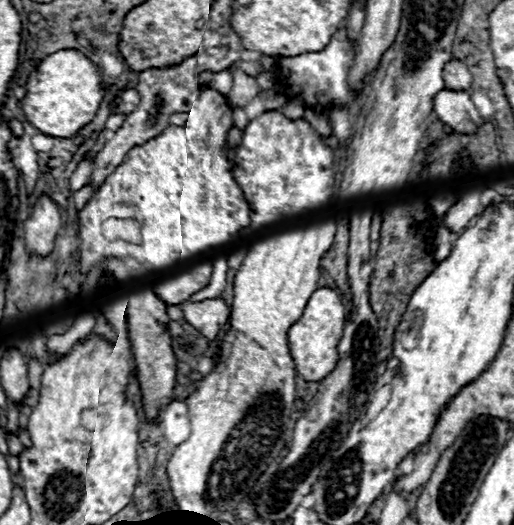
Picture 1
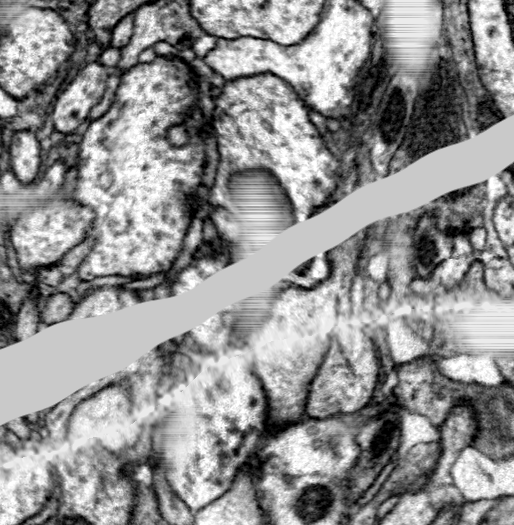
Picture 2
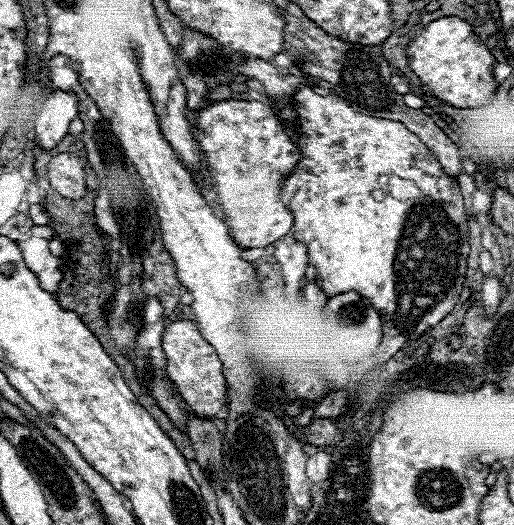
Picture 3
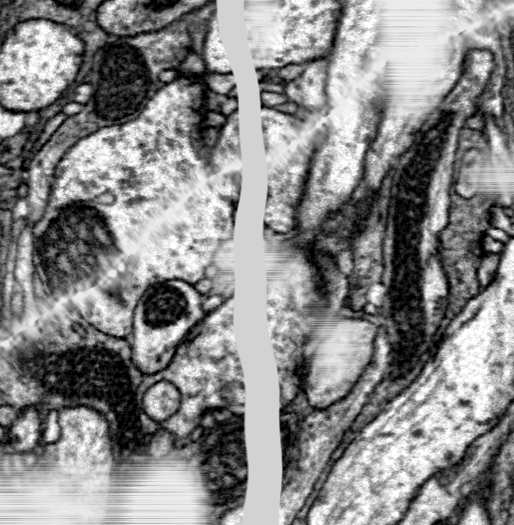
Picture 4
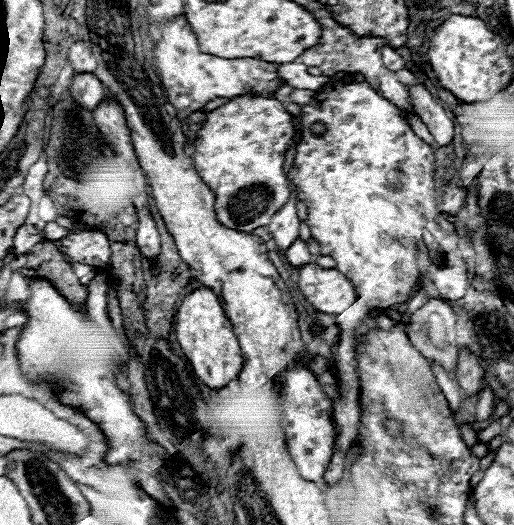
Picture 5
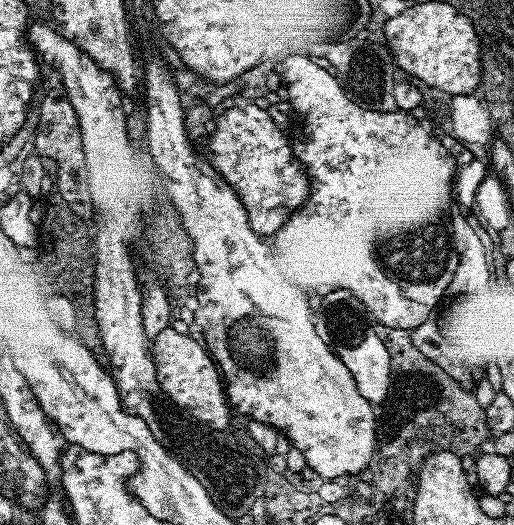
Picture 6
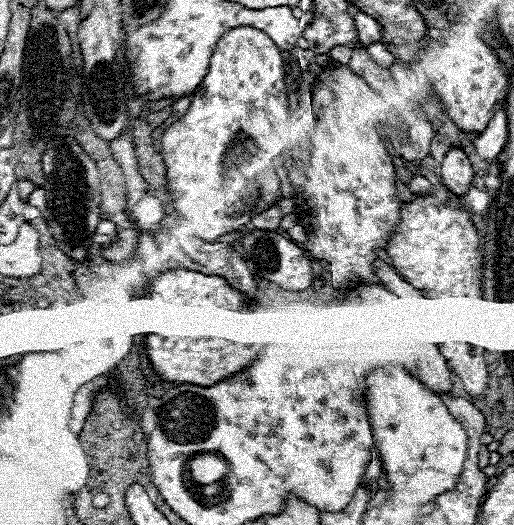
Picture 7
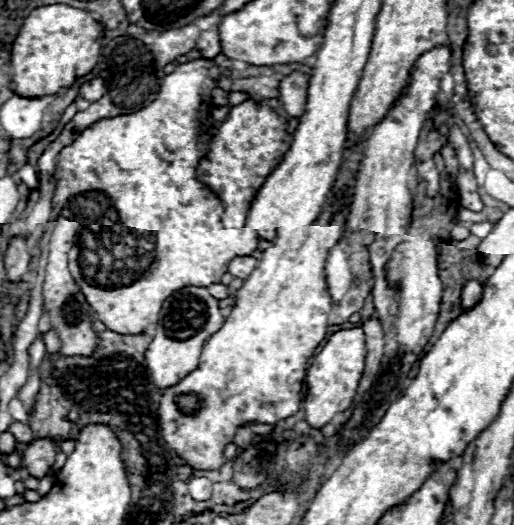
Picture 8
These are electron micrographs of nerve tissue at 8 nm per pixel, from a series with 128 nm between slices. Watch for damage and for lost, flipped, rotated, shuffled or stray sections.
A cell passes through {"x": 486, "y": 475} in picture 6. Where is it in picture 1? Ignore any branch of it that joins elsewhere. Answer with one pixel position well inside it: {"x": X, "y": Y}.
{"x": 13, "y": 375}

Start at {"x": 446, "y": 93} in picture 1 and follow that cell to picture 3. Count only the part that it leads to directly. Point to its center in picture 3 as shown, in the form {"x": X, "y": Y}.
{"x": 58, "y": 111}

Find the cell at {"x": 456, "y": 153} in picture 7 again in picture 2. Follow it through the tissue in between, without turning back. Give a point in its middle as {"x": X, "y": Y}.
{"x": 24, "y": 152}

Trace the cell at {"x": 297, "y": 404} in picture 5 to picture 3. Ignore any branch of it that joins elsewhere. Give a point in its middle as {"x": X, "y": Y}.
{"x": 317, "y": 466}

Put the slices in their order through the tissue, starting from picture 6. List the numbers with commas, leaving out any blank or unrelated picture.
6, 8, 4, 3, 1, 5, 2, 7

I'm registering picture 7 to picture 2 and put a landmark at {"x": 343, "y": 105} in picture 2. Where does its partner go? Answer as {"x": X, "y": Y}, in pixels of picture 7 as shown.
{"x": 169, "y": 70}

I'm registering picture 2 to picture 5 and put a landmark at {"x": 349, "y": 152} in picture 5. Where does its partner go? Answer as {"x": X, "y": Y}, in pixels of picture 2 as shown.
{"x": 154, "y": 139}

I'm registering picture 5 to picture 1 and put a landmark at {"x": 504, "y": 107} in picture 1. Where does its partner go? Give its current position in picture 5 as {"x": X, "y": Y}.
{"x": 38, "y": 101}

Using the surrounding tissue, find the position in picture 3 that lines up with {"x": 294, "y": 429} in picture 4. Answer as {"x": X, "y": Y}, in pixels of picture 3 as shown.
{"x": 238, "y": 439}

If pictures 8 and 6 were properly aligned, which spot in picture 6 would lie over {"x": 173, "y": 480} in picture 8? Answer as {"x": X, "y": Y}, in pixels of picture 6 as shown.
{"x": 356, "y": 479}

